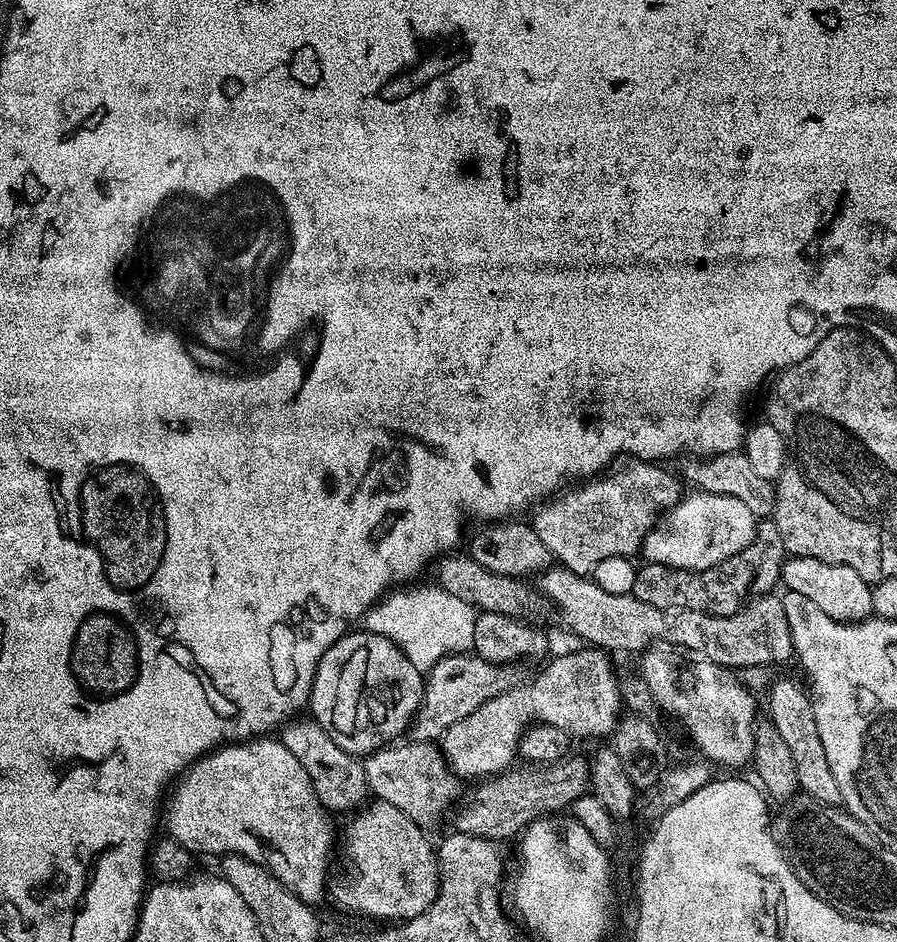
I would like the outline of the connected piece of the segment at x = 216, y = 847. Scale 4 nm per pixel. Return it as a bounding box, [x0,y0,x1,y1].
[166,738,338,906]

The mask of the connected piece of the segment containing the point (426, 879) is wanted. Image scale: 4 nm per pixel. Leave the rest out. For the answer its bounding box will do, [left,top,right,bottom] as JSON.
[330,799,440,922]

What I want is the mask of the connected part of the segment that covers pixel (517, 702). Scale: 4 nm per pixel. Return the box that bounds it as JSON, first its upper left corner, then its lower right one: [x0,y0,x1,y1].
[442,646,622,778]

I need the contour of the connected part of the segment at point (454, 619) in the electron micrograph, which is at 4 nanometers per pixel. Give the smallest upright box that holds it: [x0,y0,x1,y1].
[362,586,478,674]

